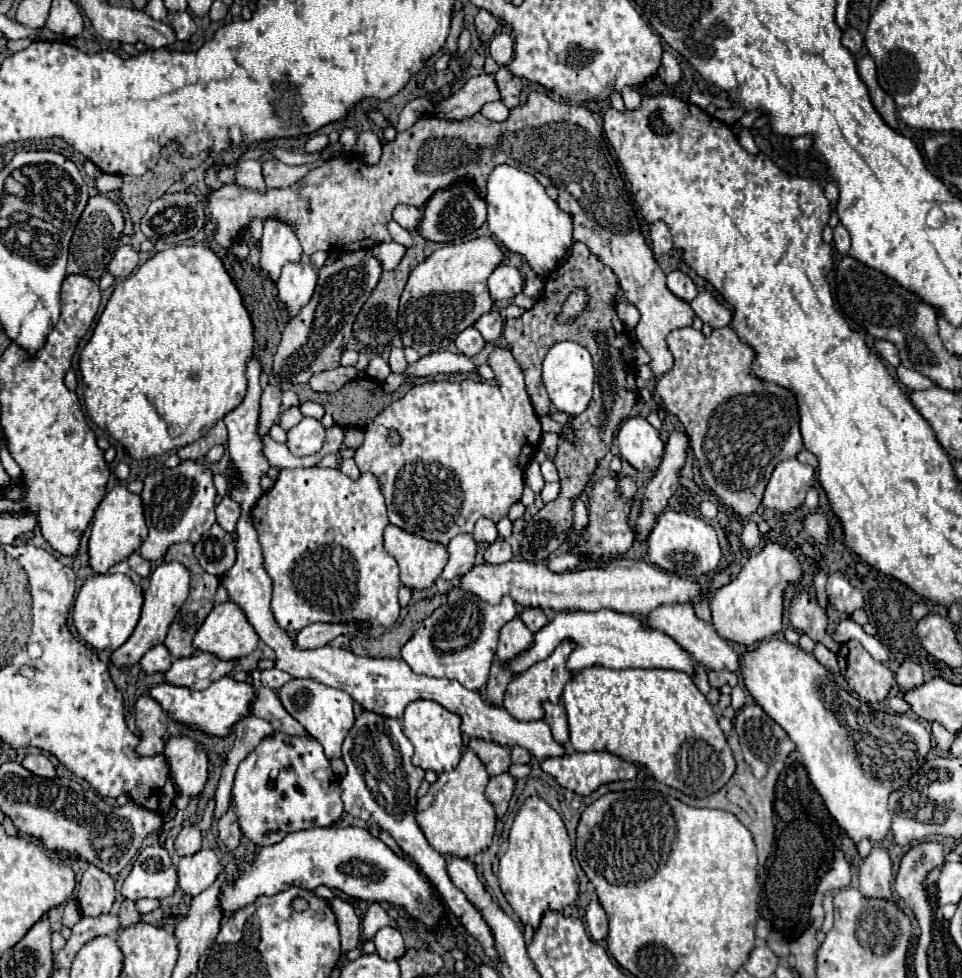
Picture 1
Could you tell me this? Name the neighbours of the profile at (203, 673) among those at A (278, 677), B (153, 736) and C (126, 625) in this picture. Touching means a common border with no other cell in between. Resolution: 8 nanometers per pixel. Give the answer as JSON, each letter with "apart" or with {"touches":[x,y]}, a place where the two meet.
{"A":"apart","B":"apart","C":"apart"}

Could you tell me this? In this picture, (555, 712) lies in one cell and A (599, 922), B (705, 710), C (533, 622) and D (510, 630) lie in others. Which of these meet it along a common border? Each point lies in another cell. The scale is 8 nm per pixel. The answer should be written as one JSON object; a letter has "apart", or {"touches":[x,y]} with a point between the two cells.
{"A":"apart","B":{"touches":[567,722]},"C":"apart","D":"apart"}

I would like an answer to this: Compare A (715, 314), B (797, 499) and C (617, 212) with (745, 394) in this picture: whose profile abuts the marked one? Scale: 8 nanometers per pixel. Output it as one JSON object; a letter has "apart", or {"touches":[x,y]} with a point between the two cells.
{"A":{"touches":[721,327]},"B":{"touches":[771,476]},"C":{"touches":[670,351]}}

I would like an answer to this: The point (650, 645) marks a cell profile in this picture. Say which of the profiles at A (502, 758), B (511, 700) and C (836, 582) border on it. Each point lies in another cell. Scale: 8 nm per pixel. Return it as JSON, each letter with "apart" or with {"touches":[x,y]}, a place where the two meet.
{"A":"apart","B":{"touches":[550,655]},"C":"apart"}

